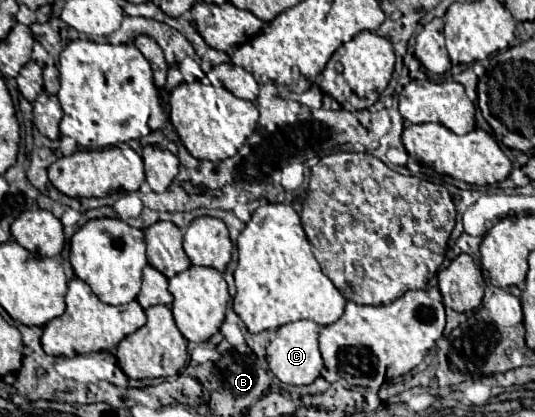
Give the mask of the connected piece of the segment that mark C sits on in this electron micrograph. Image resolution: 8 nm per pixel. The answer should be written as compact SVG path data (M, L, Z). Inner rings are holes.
M312 320L290 322L272 332L272 340L266 348L266 360L268 360L270 370L280 382L304 386L304 384L312 384L320 376L324 362L318 350L318 334L320 334L320 326Z

